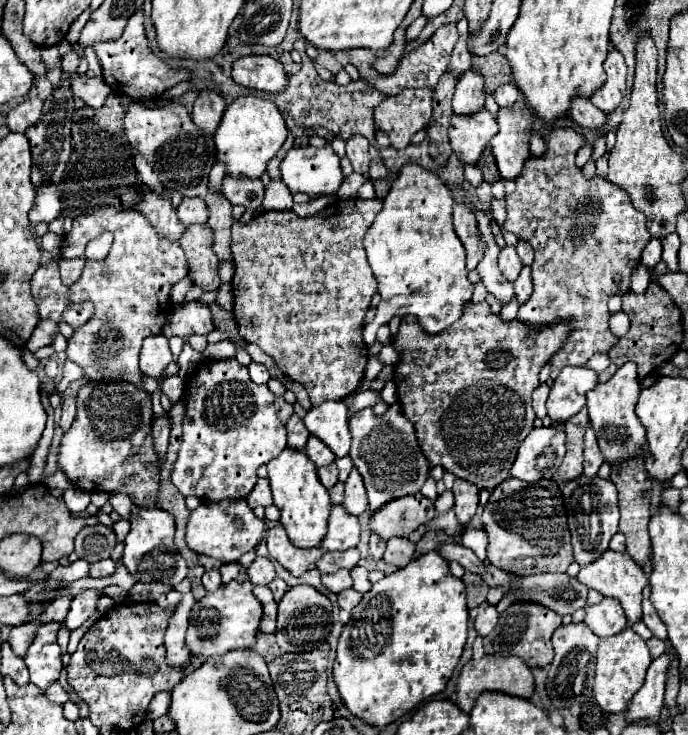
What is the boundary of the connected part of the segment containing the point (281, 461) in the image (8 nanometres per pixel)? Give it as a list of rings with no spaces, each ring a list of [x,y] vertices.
[[[284,448],[276,458],[268,462],[268,480],[272,488],[274,504],[280,508],[280,522],[284,524],[288,538],[298,548],[318,546],[326,534],[326,522],[330,514],[330,496],[328,488],[322,486],[316,474],[316,466],[310,462],[304,450]]]

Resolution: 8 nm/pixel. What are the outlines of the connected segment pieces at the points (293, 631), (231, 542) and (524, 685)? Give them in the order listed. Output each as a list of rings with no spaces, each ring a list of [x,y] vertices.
[[[308,584],[294,586],[282,596],[278,604],[278,628],[276,628],[276,640],[280,650],[310,652],[326,640],[330,630],[332,630],[332,602],[328,600],[328,596],[324,596],[322,592]]]
[[[246,500],[202,502],[190,514],[186,528],[186,542],[196,554],[206,554],[222,562],[236,562],[242,554],[256,550],[262,534],[264,534],[264,522],[256,518],[256,514],[248,508]]]
[[[486,654],[480,660],[470,660],[464,664],[458,682],[456,682],[456,704],[462,712],[470,712],[476,698],[480,696],[480,692],[484,690],[498,690],[498,692],[506,692],[512,696],[522,696],[522,698],[530,698],[534,692],[534,678],[530,668],[518,658],[518,656],[500,656],[500,654]]]

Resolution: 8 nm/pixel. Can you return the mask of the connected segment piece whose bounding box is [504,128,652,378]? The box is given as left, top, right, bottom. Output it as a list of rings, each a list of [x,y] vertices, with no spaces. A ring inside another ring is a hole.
[[[550,128],[546,138],[546,152],[540,158],[530,156],[524,162],[522,172],[516,176],[514,184],[516,190],[506,196],[506,222],[504,228],[516,234],[520,240],[526,240],[534,248],[534,264],[532,264],[532,278],[534,278],[534,292],[532,296],[520,306],[518,320],[530,326],[544,326],[554,324],[562,318],[572,318],[572,330],[564,348],[550,358],[552,374],[556,378],[564,366],[586,366],[592,354],[606,352],[618,340],[608,330],[608,298],[614,294],[628,294],[630,290],[630,276],[632,270],[640,264],[642,250],[652,240],[646,218],[630,204],[628,194],[612,186],[606,178],[586,178],[584,170],[576,166],[576,152],[586,144],[586,138],[578,134],[574,128]],[[620,274],[622,280],[614,282],[614,276]]]

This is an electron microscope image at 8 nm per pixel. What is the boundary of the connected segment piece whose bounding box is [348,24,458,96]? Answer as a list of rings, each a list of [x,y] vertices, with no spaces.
[[[456,24],[440,26],[426,42],[418,44],[414,50],[404,54],[404,58],[400,60],[400,64],[398,64],[394,74],[380,74],[380,72],[374,70],[374,66],[372,66],[374,60],[376,60],[376,52],[374,50],[354,48],[354,50],[348,50],[348,54],[350,54],[350,62],[358,68],[360,78],[364,82],[372,84],[376,90],[382,90],[382,94],[386,94],[386,96],[396,96],[396,94],[400,94],[406,88],[428,88],[432,92],[436,88],[436,84],[438,84],[438,78],[446,72],[446,68],[450,64],[450,54],[452,54],[452,50],[456,46],[456,40],[458,40]]]

